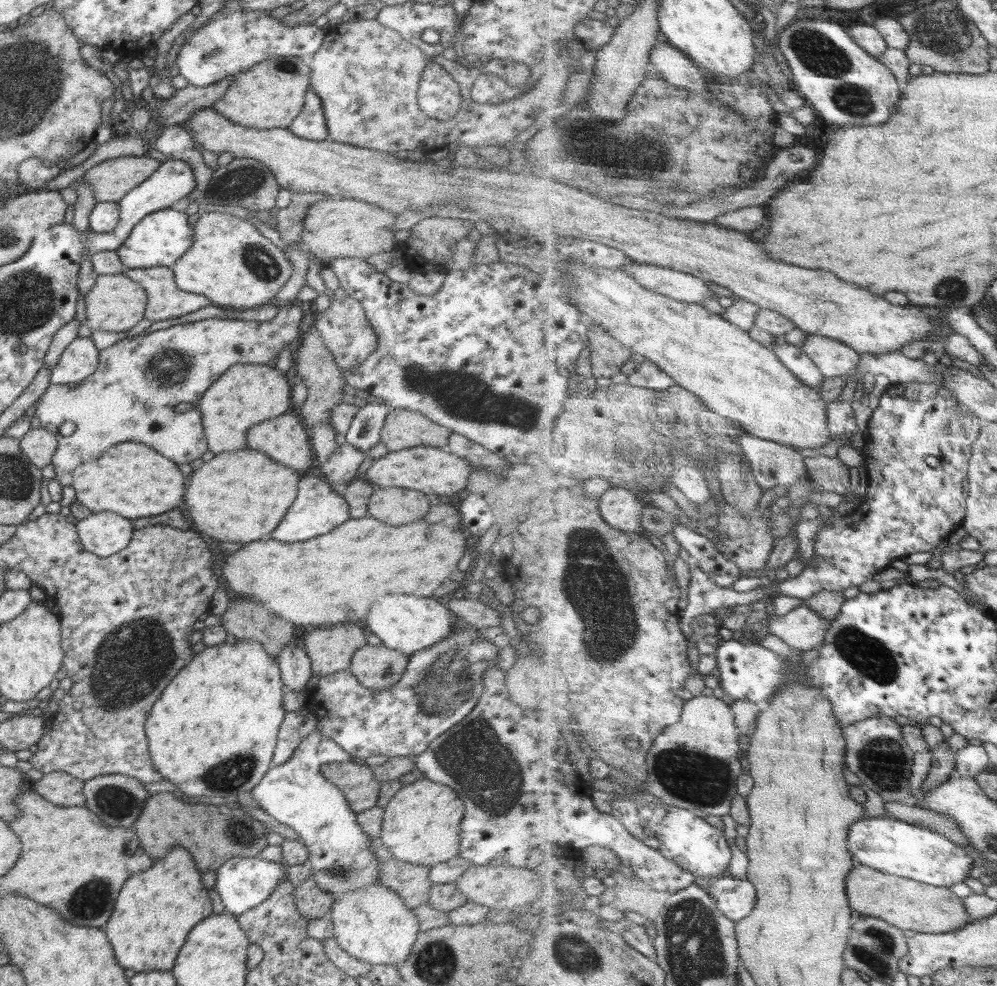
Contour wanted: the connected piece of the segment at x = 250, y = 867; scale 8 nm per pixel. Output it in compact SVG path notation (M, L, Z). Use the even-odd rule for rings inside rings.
M230 858L224 862L216 872L215 891L218 892L222 905L228 913L240 916L260 906L273 893L280 882L288 881L288 866L283 862L276 864L273 861L256 858Z

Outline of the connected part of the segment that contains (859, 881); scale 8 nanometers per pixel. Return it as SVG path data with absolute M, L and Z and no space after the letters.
M862 864L852 870L848 878L848 891L852 908L862 916L882 918L903 931L947 933L964 929L975 922L966 909L965 898L956 896L949 887L933 886L912 878L886 874Z

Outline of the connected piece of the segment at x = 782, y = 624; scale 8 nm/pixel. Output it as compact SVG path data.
M805 602L786 615L774 616L770 632L782 638L792 649L805 652L821 648L832 628L833 620L824 618Z

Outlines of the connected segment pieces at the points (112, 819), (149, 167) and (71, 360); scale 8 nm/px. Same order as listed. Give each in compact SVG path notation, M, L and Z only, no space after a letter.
M103 774L90 780L86 780L83 786L83 795L85 796L85 806L90 812L93 812L98 818L108 826L118 826L127 829L132 828L133 822L139 818L142 812L145 800L152 794L144 789L146 783L123 774Z
M145 155L123 156L104 160L96 164L86 172L84 179L87 180L97 202L117 203L127 192L135 186L142 184L151 174L154 174L160 167L161 162Z
M76 337L62 352L50 381L64 386L84 381L96 372L99 351L90 337Z

